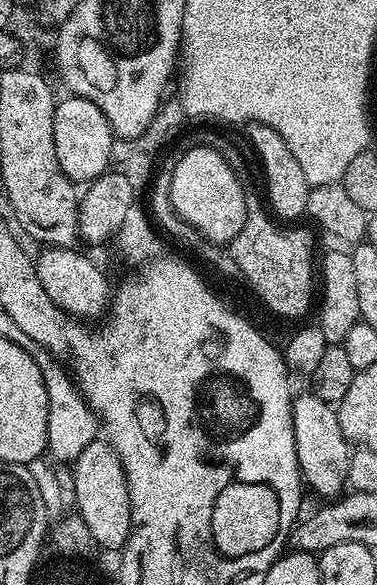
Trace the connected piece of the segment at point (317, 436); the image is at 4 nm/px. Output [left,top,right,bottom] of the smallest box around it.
[293,392,351,500]

